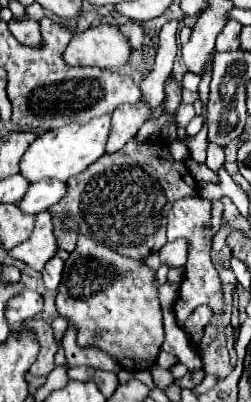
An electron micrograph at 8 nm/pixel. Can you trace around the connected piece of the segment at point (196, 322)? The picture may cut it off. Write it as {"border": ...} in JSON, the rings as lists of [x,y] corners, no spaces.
{"border":[[[200,306],[185,322],[178,322],[178,326],[185,331],[189,345],[197,355],[201,355],[199,345],[203,337],[203,329],[207,326],[212,317],[212,311],[208,306]]]}

